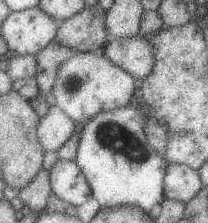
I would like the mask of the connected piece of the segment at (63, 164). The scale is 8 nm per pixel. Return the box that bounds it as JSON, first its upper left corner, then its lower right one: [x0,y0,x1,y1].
[51,158,94,207]

